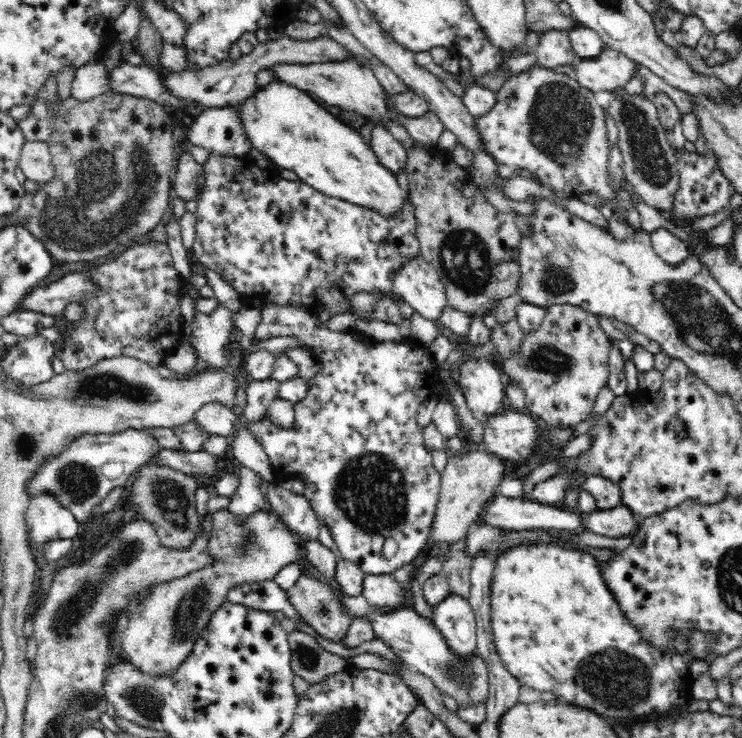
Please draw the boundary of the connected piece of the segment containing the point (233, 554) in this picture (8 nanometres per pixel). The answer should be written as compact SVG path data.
M226 509L215 512L212 516L214 536L209 538L208 548L210 554L215 556L215 565L195 570L182 578L152 587L150 592L130 610L131 615L127 617L124 626L115 634L113 653L122 653L129 657L142 672L156 676L172 674L180 666L180 663L184 662L184 658L192 652L194 642L208 624L208 618L221 605L224 605L224 602L227 602L227 595L232 586L244 584L244 582L273 580L275 574L280 572L280 568L284 568L290 563L296 563L299 558L301 543L296 535L285 526L284 522L271 511L254 513L244 528L239 527L232 513L228 513Z

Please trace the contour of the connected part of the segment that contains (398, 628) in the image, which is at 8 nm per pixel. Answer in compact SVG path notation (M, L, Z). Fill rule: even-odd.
M333 587L330 589L333 591L333 596L341 603L346 616L352 620L364 617L372 625L376 639L382 640L391 652L404 662L404 665L430 677L443 694L456 700L459 708L470 707L476 702L487 702L488 671L484 659L478 654L467 661L460 659L456 653L450 651L450 647L445 643L446 639L430 619L420 616L412 607L383 612L372 607L363 595L347 596L344 591L341 592Z

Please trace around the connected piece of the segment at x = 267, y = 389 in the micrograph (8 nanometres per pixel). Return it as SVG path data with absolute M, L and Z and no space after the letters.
M272 378L250 381L245 389L247 404L242 408L242 419L250 423L264 419L268 407L278 397L278 386L279 382Z

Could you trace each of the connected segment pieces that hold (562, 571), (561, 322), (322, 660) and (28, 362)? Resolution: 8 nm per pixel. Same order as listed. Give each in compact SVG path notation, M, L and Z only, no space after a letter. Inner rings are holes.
M550 544L537 545L518 545L510 547L503 555L500 555L495 562L494 574L491 584L492 595L492 614L491 625L492 634L494 635L494 644L496 645L498 654L504 663L504 666L518 679L522 684L528 684L534 688L542 690L542 692L556 692L556 696L562 696L566 702L582 706L582 708L590 708L594 712L598 712L600 716L610 716L610 718L630 718L630 720L644 720L644 718L660 718L668 715L679 713L681 709L686 708L689 704L690 694L693 691L693 683L696 677L689 673L689 666L692 661L703 661L709 652L710 644L717 639L715 632L707 630L670 630L668 635L674 637L674 642L686 642L686 650L677 652L675 648L664 648L661 650L659 646L652 644L647 638L643 638L643 634L639 628L636 628L629 620L626 614L620 609L620 603L616 601L616 595L612 593L610 586L607 585L603 577L603 566L590 553L576 549L567 549Z
M574 304L552 305L546 308L543 323L525 334L519 353L511 359L497 357L496 365L507 379L524 390L525 411L536 414L552 428L568 429L586 420L592 413L596 396L608 382L608 354L615 344L600 328L597 315Z
M296 629L289 634L293 673L309 685L344 670L349 661L328 652L312 635Z
M36 335L35 337L22 338L17 344L3 349L3 355L1 365L3 366L4 374L28 386L46 382L55 375L52 362L56 358L56 346L54 346L54 342L46 340L44 336Z

